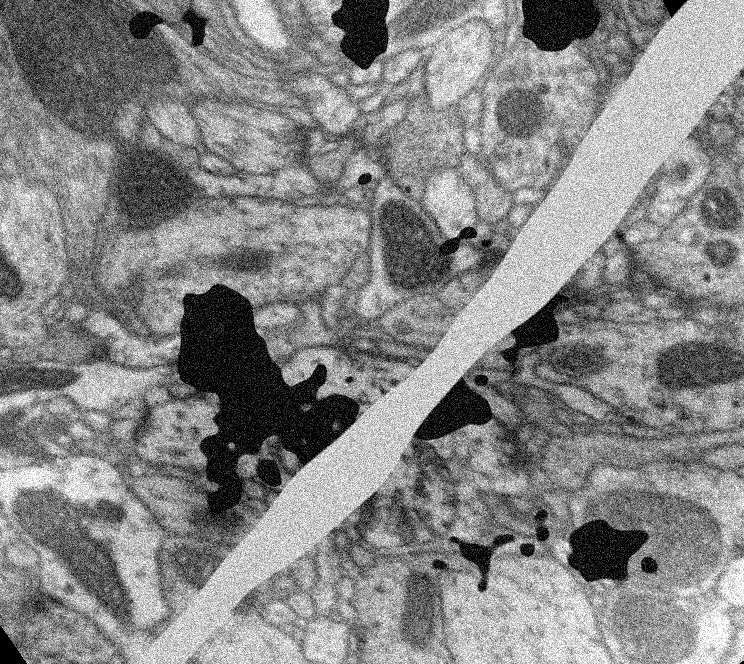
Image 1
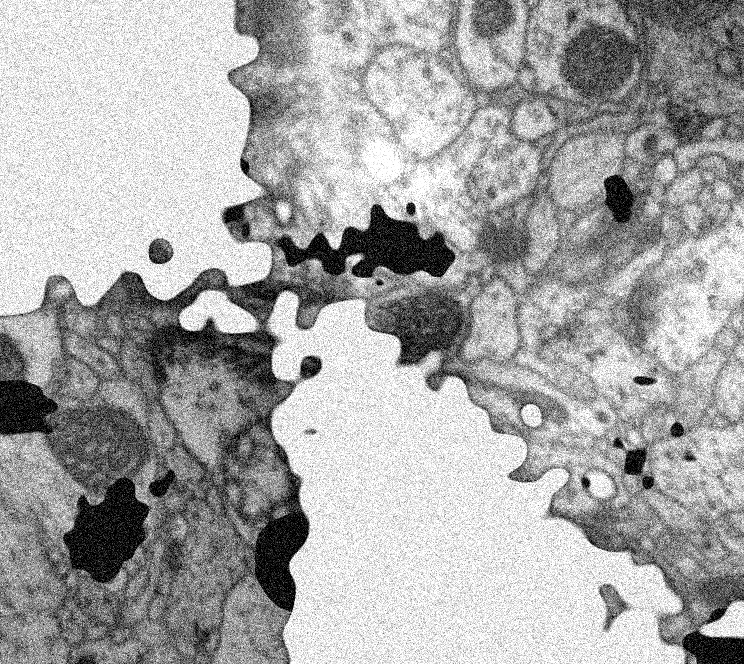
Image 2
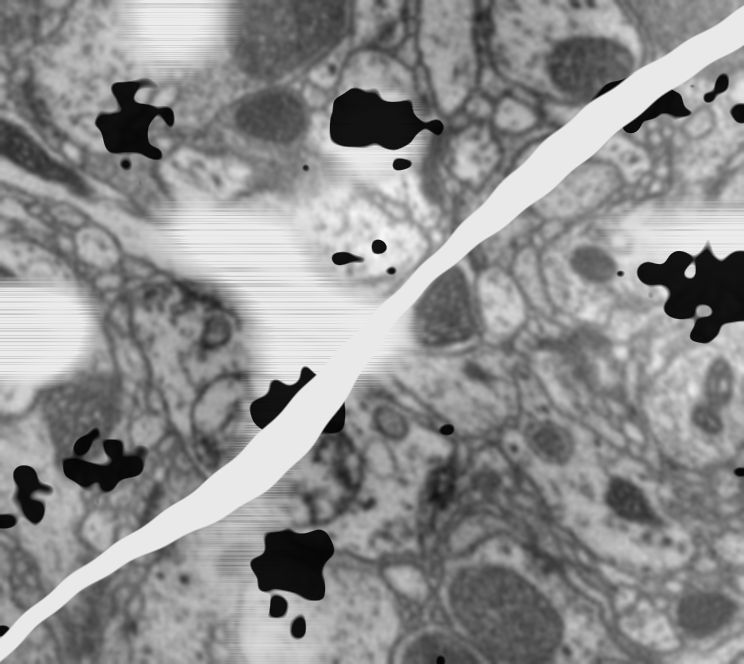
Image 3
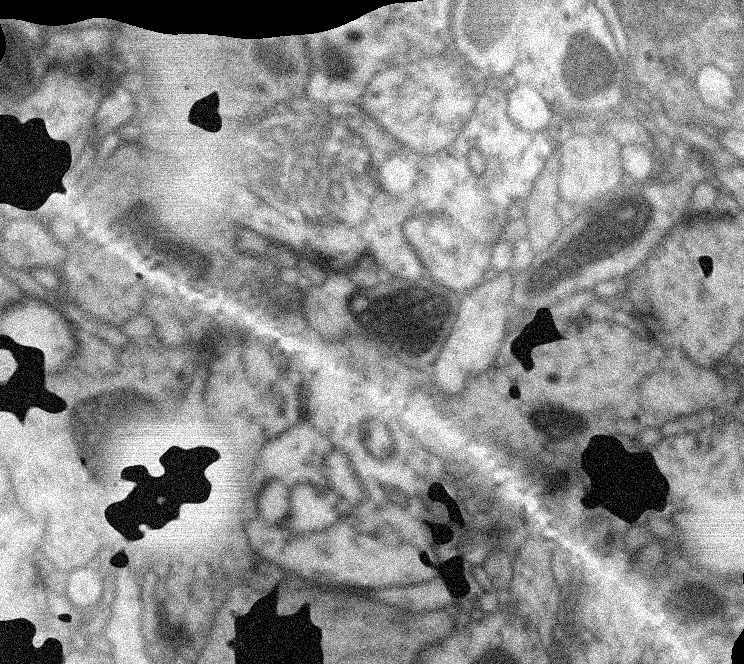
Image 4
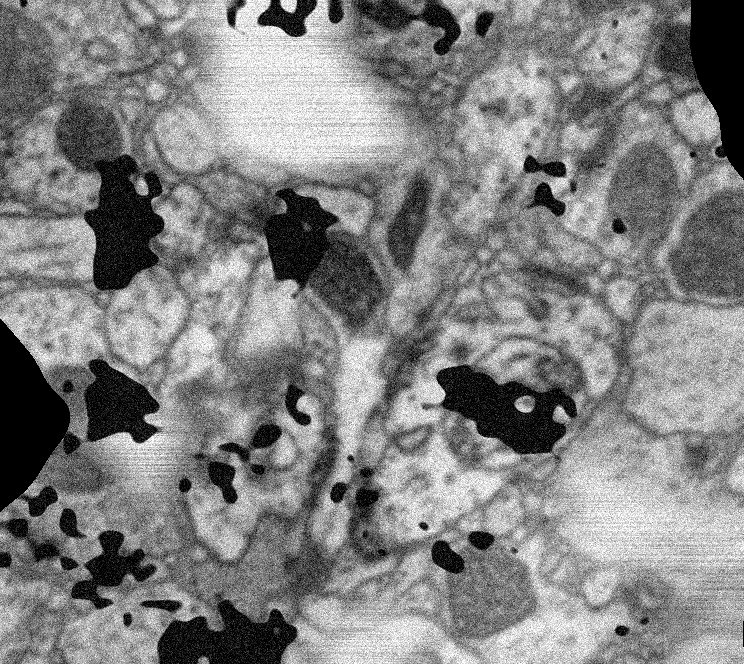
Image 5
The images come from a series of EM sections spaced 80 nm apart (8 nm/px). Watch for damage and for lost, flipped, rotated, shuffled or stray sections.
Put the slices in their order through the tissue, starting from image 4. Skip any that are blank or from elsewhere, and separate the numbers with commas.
4, 2, 5, 3, 1

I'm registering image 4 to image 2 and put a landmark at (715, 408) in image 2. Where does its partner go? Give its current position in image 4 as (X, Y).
(729, 402)

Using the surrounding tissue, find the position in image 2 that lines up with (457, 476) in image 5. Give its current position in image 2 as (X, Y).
(213, 423)

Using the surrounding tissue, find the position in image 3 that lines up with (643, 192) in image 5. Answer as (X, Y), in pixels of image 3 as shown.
(514, 618)

